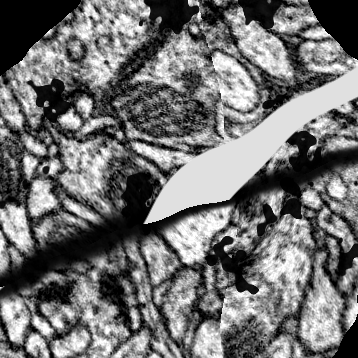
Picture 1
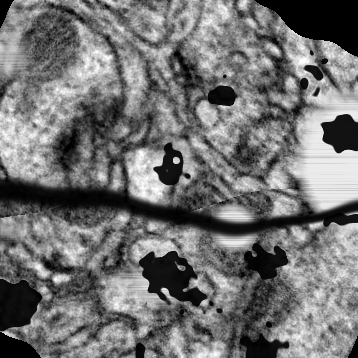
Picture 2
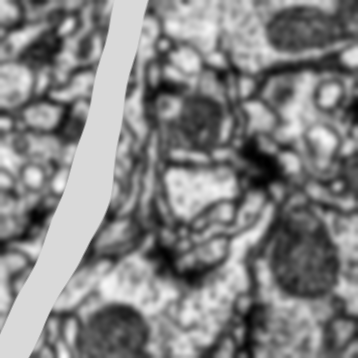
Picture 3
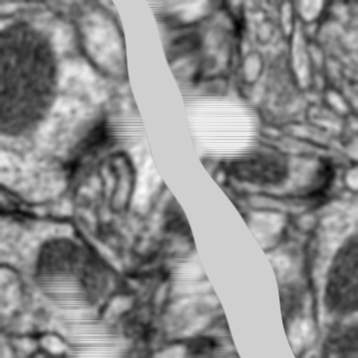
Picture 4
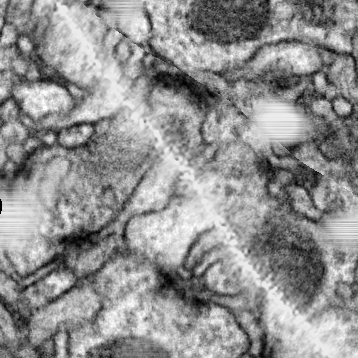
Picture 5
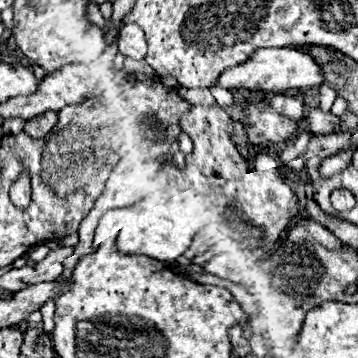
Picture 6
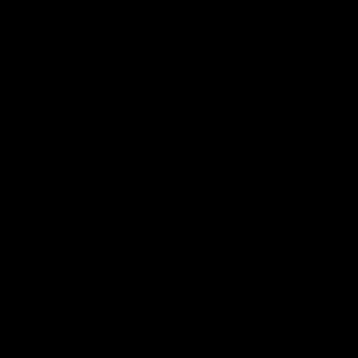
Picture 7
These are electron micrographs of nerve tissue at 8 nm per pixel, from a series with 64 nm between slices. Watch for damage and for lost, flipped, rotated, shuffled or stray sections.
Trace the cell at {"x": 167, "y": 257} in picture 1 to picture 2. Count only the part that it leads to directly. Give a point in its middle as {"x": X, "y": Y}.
{"x": 163, "y": 118}

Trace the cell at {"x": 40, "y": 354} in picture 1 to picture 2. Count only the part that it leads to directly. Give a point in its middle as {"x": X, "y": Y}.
{"x": 262, "y": 11}

